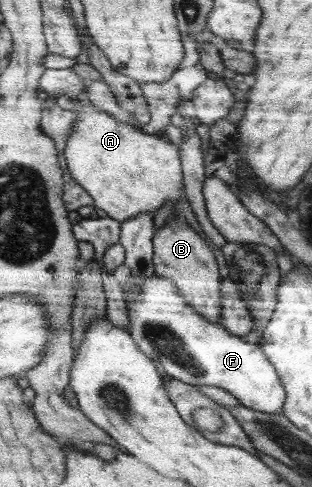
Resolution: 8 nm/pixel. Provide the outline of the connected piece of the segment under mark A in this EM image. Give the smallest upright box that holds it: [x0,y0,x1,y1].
[65,96,185,223]

